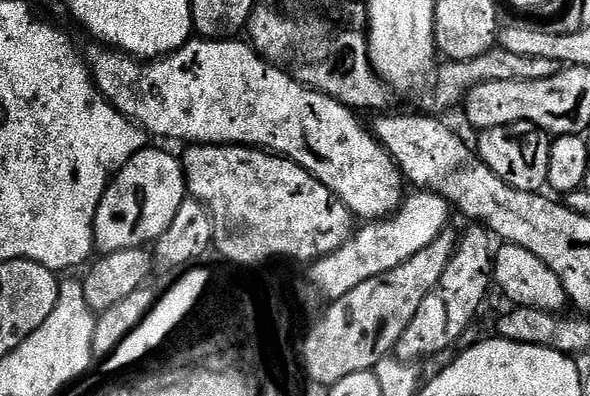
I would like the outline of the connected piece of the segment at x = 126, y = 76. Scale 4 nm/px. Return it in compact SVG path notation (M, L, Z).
M196 37L171 55L144 62L116 49L104 49L101 55L93 57L92 63L90 59L90 74L100 88L100 94L149 136L185 139L188 145L243 145L282 155L285 159L293 159L331 189L357 220L375 221L393 214L405 198L406 180L380 140L356 120L357 112L320 91L305 89L287 70L271 67L261 52L240 41L236 37Z

